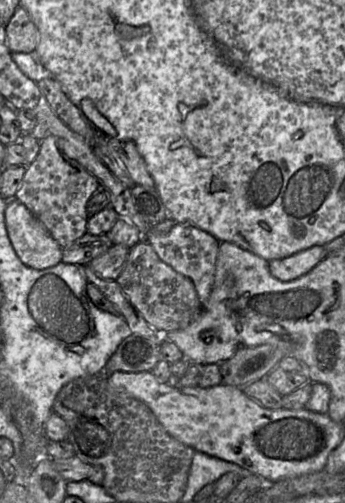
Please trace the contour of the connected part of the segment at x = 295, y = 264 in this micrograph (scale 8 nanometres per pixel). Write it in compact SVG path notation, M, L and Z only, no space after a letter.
M314 245L289 257L269 261L273 277L286 282L310 272L328 255L324 245Z

